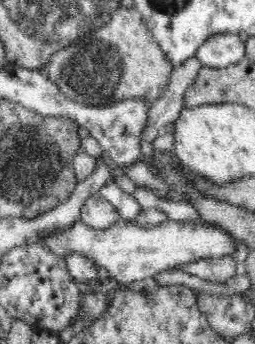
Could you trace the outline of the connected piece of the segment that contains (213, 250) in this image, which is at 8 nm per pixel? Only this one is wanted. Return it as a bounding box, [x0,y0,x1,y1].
[42,218,234,284]

